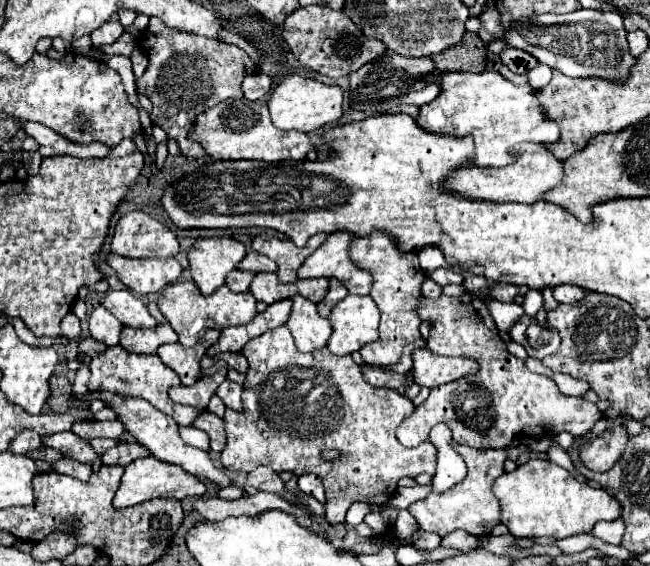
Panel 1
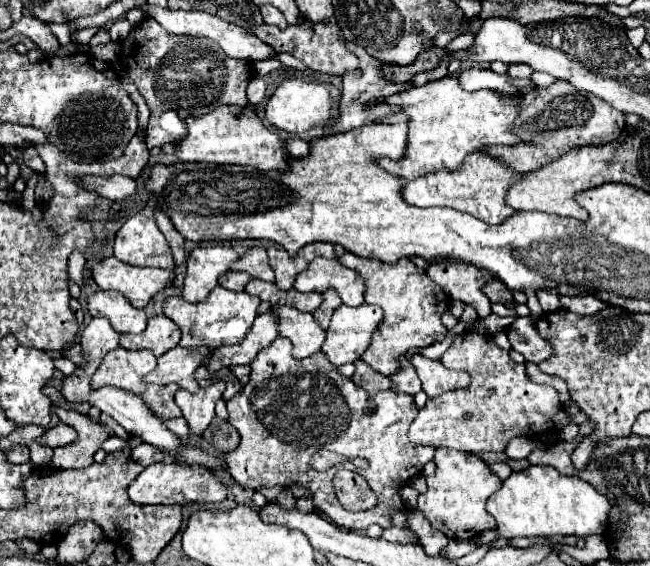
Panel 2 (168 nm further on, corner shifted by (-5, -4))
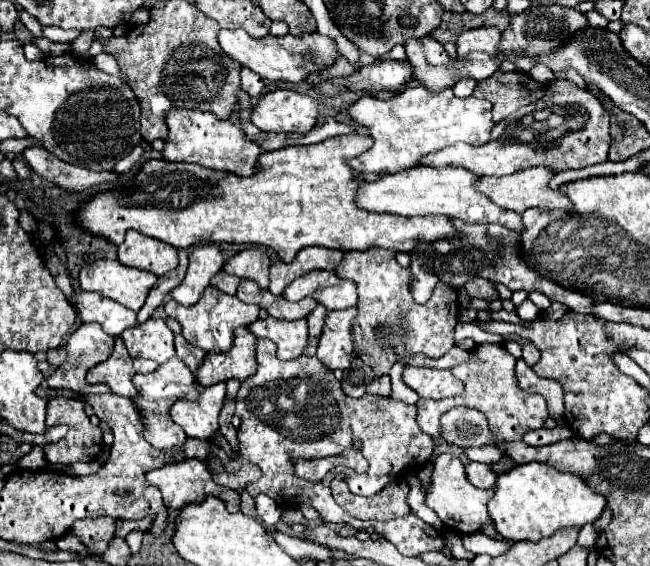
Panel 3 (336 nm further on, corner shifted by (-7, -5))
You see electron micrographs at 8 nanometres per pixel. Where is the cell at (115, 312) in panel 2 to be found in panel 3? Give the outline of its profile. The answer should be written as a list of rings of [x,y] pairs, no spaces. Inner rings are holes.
[[[74,292],[68,300],[82,322],[98,322],[102,330],[110,336],[122,334],[126,328],[136,326],[136,312],[104,298],[96,292]]]

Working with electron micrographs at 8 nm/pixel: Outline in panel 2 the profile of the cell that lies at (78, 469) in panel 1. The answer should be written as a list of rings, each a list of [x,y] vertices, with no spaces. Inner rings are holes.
[[[54,409],[60,421],[66,425],[72,425],[78,433],[76,441],[66,447],[54,449],[52,455],[52,467],[56,469],[86,469],[94,463],[94,453],[100,449],[100,445],[108,439],[108,431],[104,425],[88,419],[86,415],[70,409]]]

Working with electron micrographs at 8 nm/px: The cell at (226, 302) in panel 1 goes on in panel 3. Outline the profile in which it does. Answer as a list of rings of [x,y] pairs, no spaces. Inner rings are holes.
[[[208,286],[204,290],[202,298],[194,306],[184,308],[176,300],[168,300],[164,310],[166,310],[166,314],[170,318],[176,318],[180,322],[182,336],[190,344],[202,348],[204,352],[224,352],[224,350],[230,350],[232,348],[232,340],[234,340],[234,330],[238,326],[248,326],[248,324],[256,322],[258,320],[258,312],[260,312],[258,306],[244,304],[236,296],[228,296],[228,294],[220,292],[214,286]]]

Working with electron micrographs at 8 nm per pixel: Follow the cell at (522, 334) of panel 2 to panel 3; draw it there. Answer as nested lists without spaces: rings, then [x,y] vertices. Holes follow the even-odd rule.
[[[524,344],[522,346],[522,358],[524,358],[524,362],[528,366],[534,366],[540,360],[540,352],[538,352],[538,348],[534,344]]]

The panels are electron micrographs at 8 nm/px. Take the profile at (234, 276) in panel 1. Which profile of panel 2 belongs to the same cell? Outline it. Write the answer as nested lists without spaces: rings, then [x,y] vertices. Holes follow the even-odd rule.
[[[228,271],[228,273],[226,273],[222,279],[220,279],[220,285],[222,285],[224,289],[230,289],[230,291],[244,291],[250,279],[252,279],[252,277],[250,277],[248,273],[236,273],[236,271]]]

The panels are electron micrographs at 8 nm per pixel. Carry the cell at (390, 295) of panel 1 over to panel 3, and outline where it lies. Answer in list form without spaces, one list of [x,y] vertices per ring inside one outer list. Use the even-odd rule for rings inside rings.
[[[384,248],[346,252],[336,274],[356,282],[358,314],[352,322],[354,352],[374,370],[374,378],[388,374],[392,364],[398,362],[398,356],[424,354],[428,358],[440,358],[454,346],[454,326],[458,322],[456,288],[436,284],[432,298],[426,304],[416,304],[408,290],[410,270],[394,260],[392,250]]]

